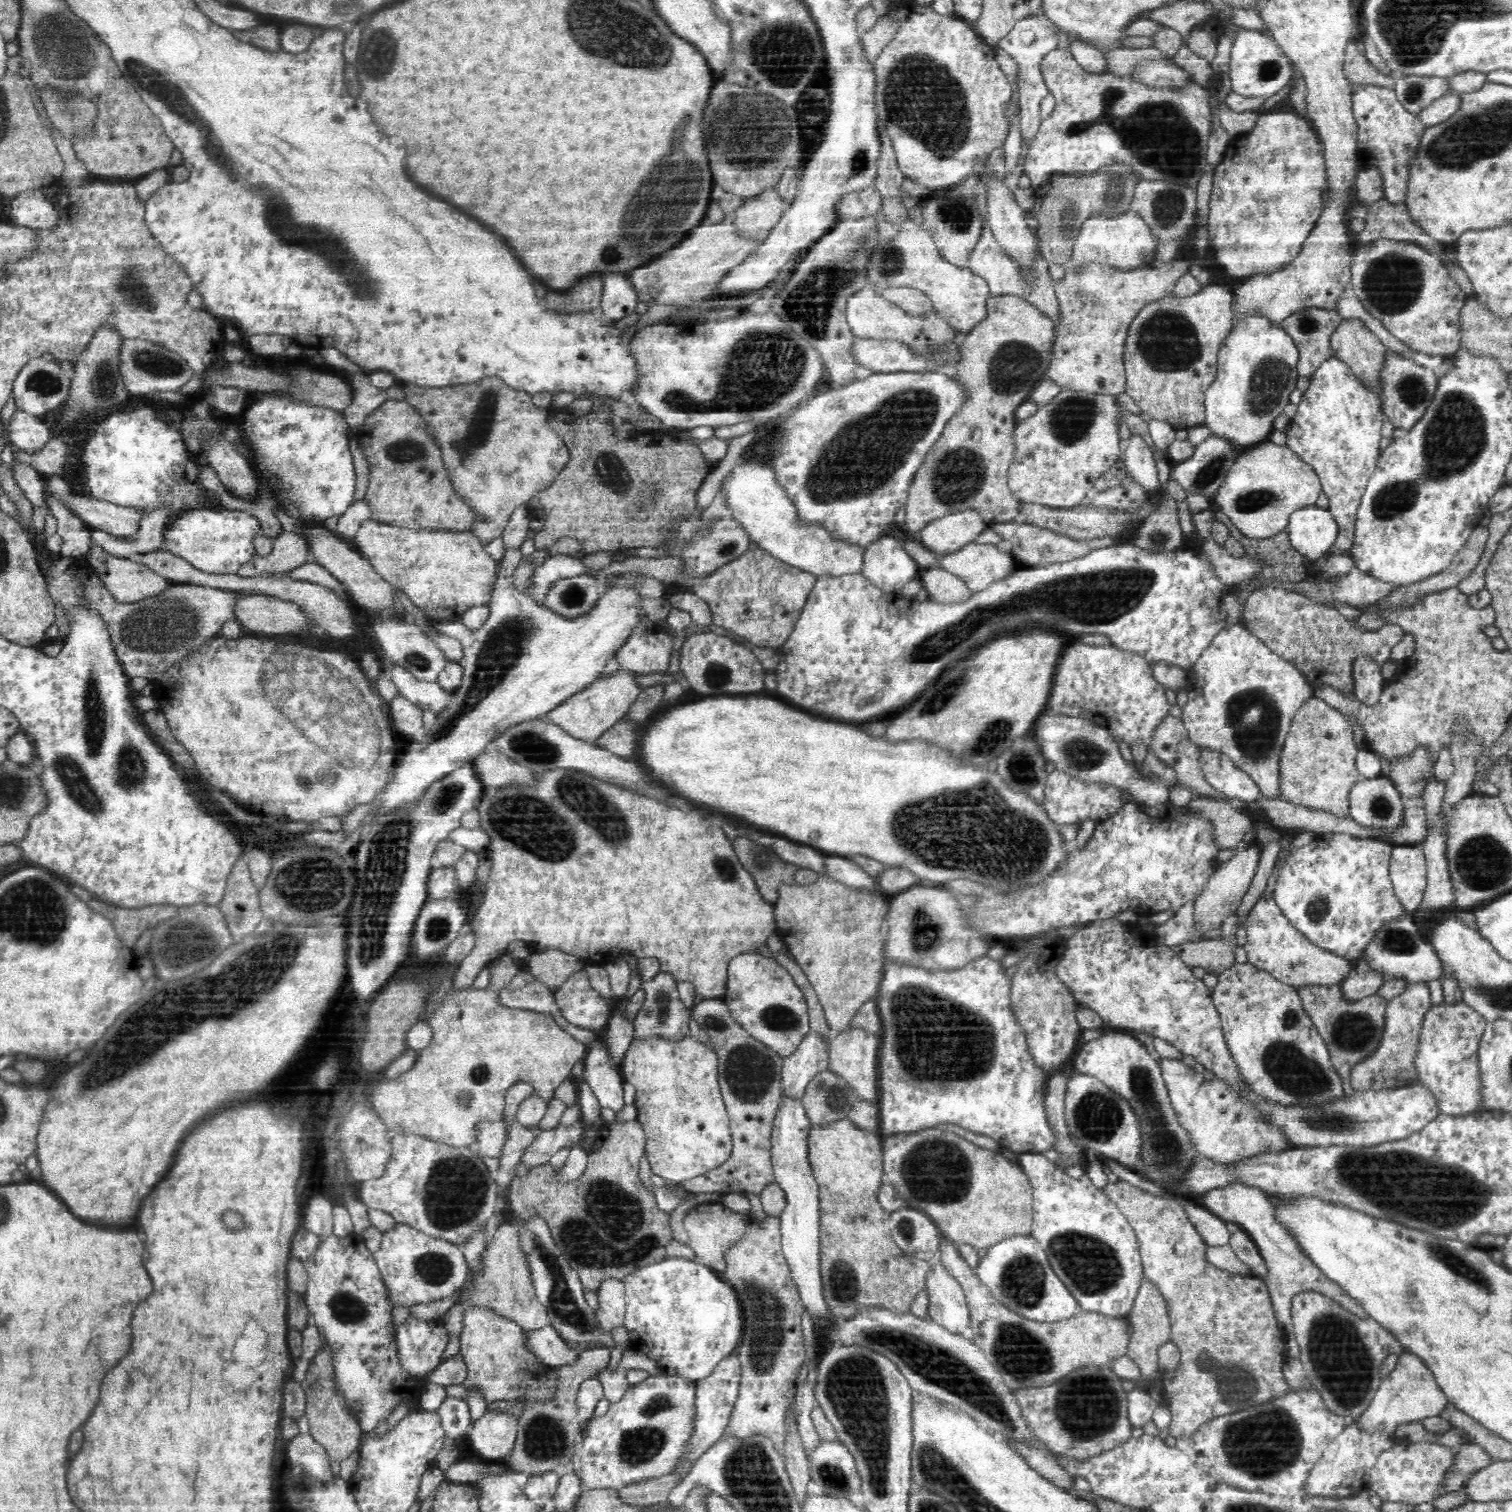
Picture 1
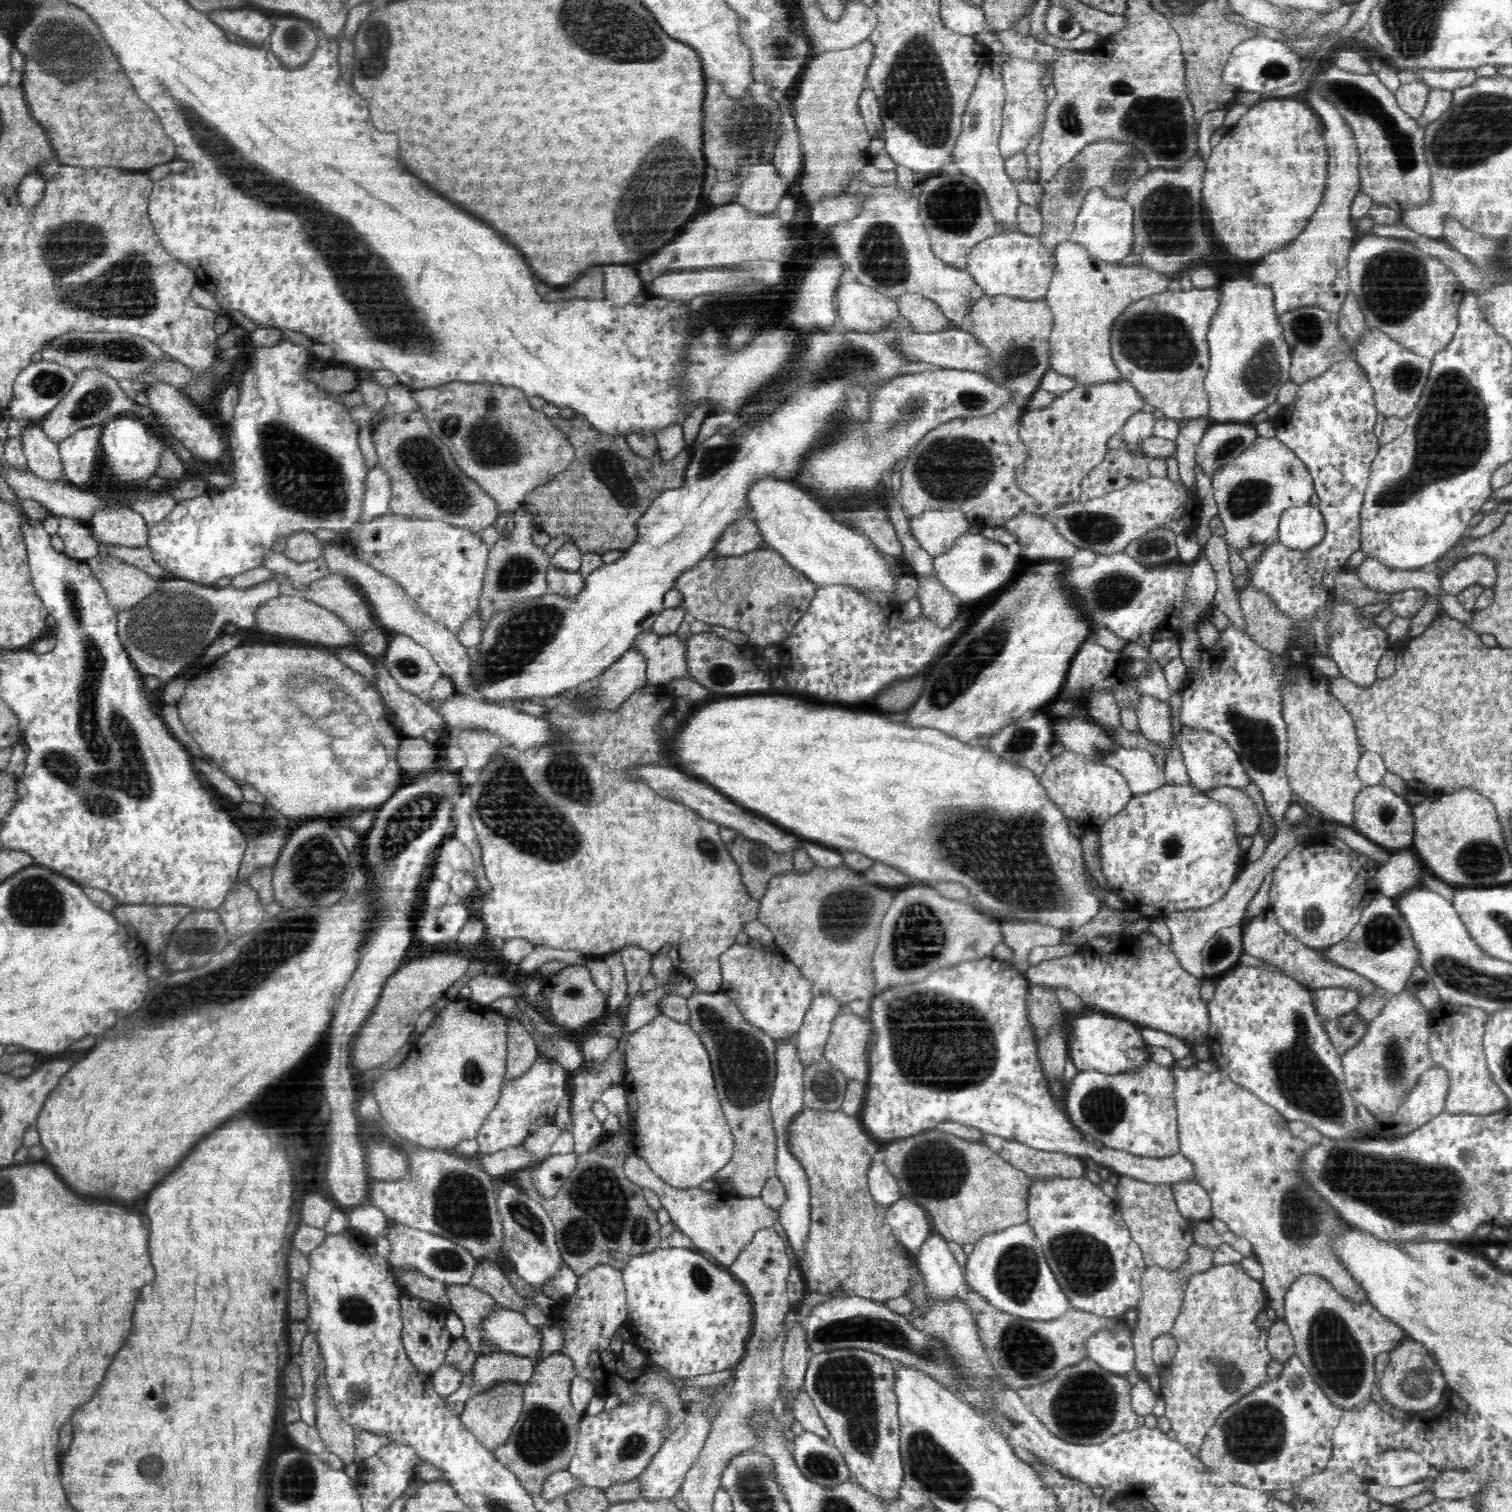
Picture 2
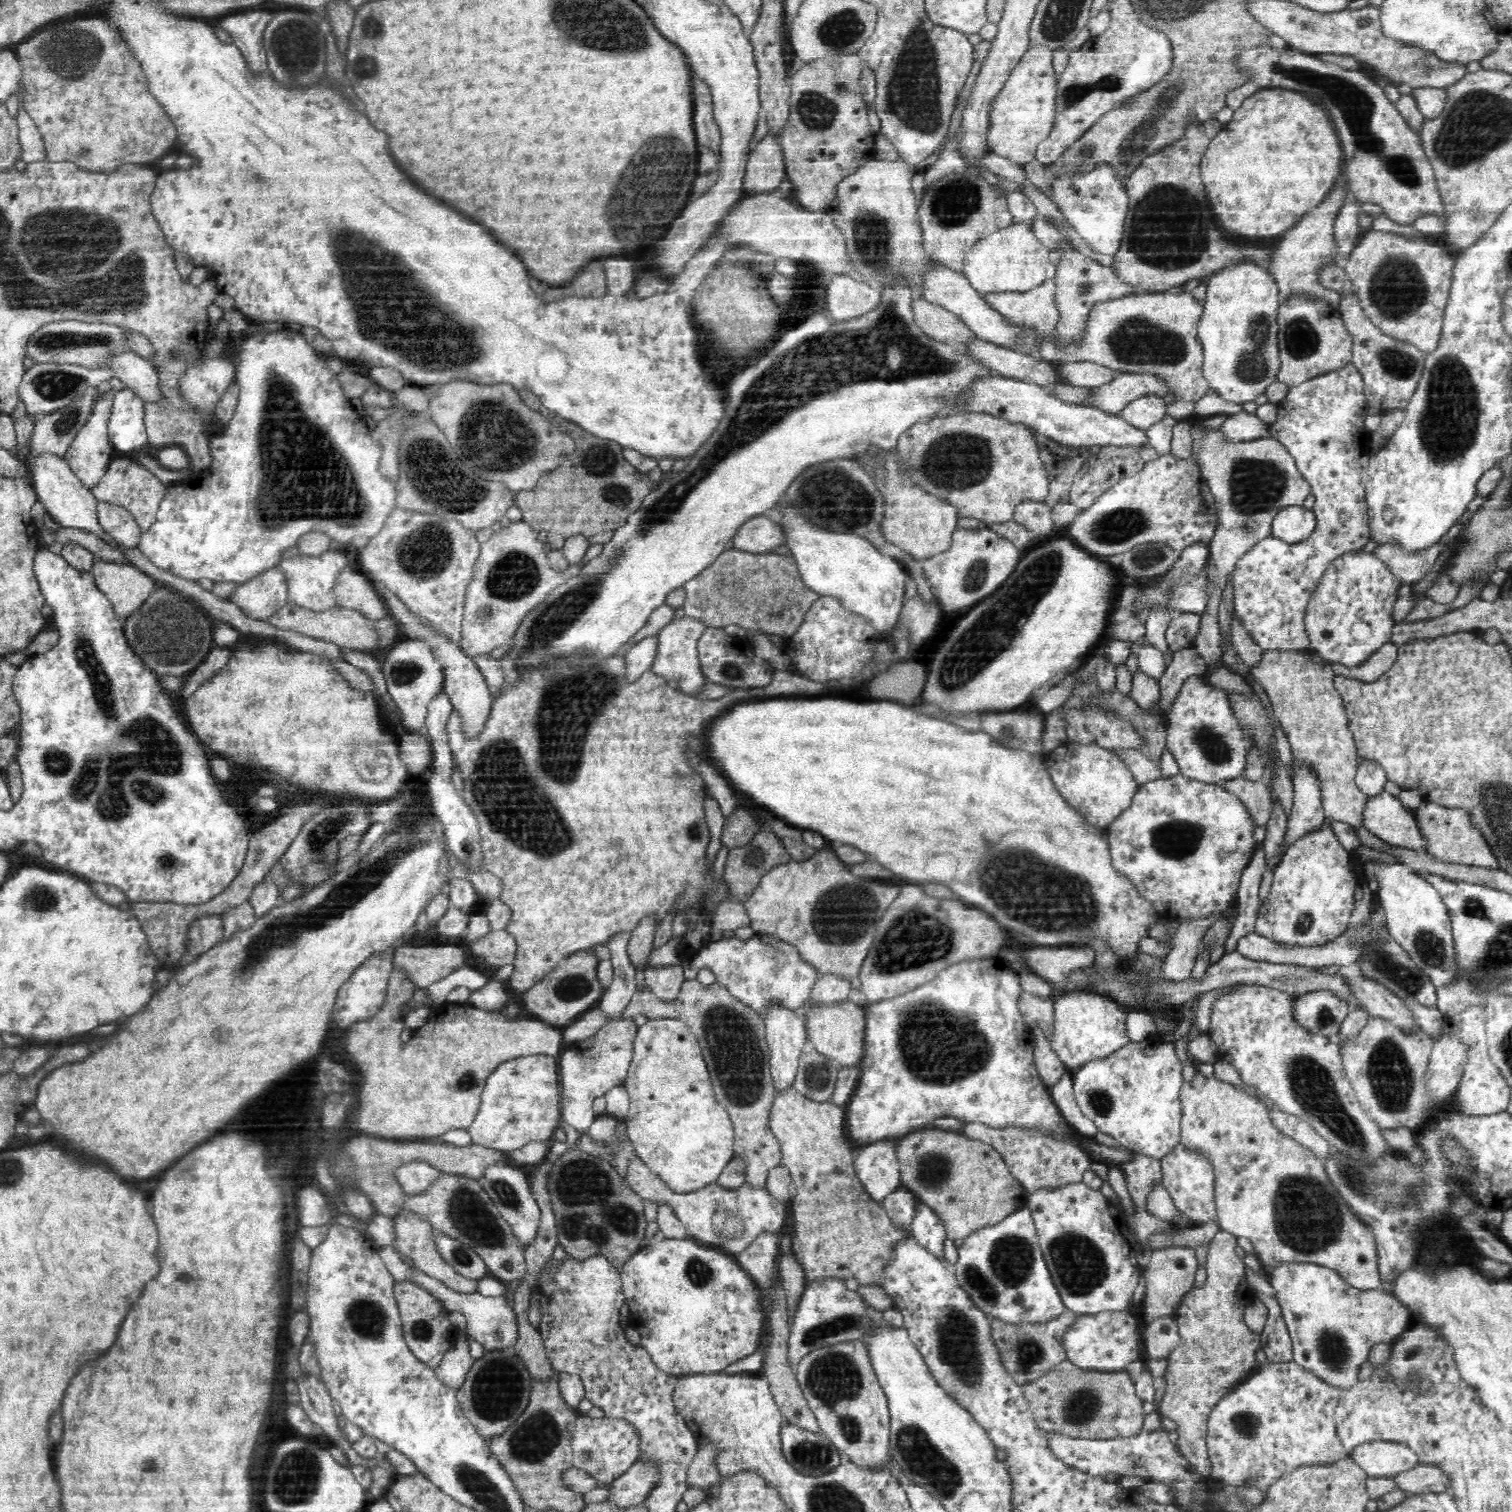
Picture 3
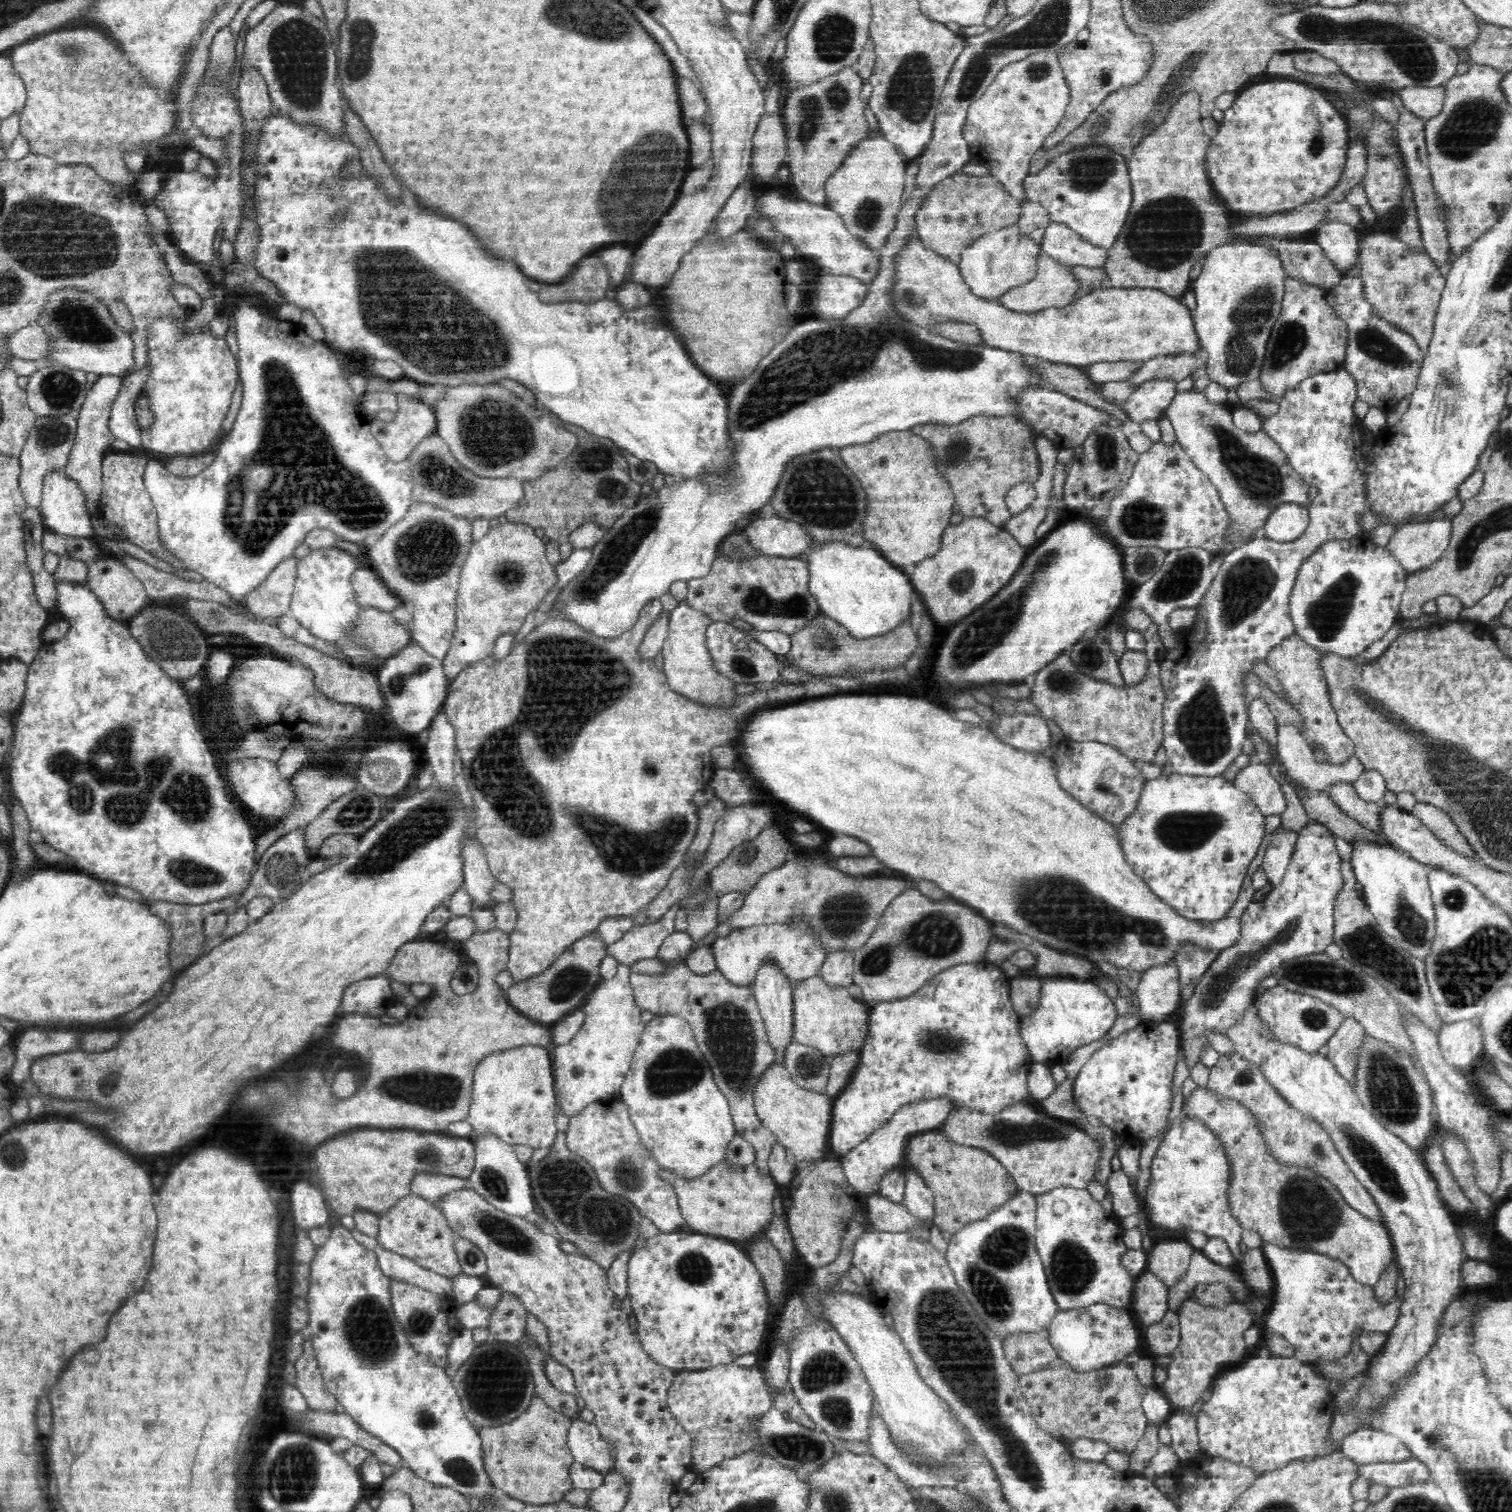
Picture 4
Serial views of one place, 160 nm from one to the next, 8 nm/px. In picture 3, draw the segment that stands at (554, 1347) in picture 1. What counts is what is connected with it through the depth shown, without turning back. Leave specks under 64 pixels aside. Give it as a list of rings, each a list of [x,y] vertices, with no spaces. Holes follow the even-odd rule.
[[[381,1246],[377,1247],[377,1251],[396,1283],[402,1281],[413,1282],[435,1296],[443,1305],[443,1308],[449,1311],[459,1310],[462,1312],[467,1318],[466,1332],[469,1340],[476,1340],[476,1342],[482,1344],[486,1352],[489,1350],[506,1350],[512,1342],[516,1342],[519,1332],[515,1310],[510,1307],[510,1304],[506,1303],[504,1297],[484,1296],[480,1293],[465,1295],[449,1290],[440,1280],[433,1279],[432,1276],[428,1276],[419,1268],[410,1267],[407,1263],[404,1263],[398,1251],[394,1251],[394,1247]]]

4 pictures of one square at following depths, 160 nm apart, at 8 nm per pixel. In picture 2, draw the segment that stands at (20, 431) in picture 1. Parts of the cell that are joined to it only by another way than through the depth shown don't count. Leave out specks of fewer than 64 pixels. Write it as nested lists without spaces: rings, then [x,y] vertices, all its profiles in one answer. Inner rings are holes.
[[[29,425],[20,434],[27,468],[36,476],[48,482],[68,484],[60,460],[58,443],[50,440],[43,428]]]

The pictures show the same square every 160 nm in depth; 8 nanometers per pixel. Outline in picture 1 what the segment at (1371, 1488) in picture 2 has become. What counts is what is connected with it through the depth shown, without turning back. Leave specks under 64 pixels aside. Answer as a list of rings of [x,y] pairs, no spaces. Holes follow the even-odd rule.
[[[1480,1444],[1461,1445],[1460,1454],[1456,1456],[1456,1462],[1445,1476],[1443,1491],[1465,1491],[1467,1484],[1472,1480],[1472,1476],[1488,1468],[1490,1463],[1494,1461],[1494,1458]]]

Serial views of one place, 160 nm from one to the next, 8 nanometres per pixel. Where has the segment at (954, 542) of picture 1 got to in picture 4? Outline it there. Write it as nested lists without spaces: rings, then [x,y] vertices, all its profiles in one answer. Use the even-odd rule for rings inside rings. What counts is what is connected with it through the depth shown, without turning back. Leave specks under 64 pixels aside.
[[[892,431],[888,436],[880,436],[880,440],[871,440],[866,444],[856,443],[855,446],[836,451],[864,489],[868,510],[862,533],[866,541],[874,543],[882,557],[901,569],[935,556],[943,543],[941,536],[950,526],[950,517],[954,514],[955,495],[944,475],[937,474],[936,467],[933,466],[934,452],[928,441],[912,431]]]

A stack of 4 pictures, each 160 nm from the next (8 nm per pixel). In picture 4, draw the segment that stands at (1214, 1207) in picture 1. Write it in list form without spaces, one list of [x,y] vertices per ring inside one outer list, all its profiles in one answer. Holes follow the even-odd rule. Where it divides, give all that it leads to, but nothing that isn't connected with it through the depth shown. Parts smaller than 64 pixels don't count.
[[[1201,1085],[1187,1098],[1181,1114],[1181,1118],[1200,1119],[1200,1122],[1220,1139],[1224,1154],[1228,1155],[1228,1210],[1232,1211],[1232,1218],[1240,1223],[1242,1229],[1255,1230],[1260,1234],[1261,1246],[1274,1244],[1300,1251],[1320,1252],[1344,1263],[1352,1273],[1352,1278],[1362,1284],[1373,1287],[1380,1280],[1380,1276],[1395,1256],[1386,1226],[1370,1220],[1366,1215],[1348,1206],[1339,1189],[1326,1176],[1320,1176],[1315,1169],[1304,1168],[1303,1165],[1282,1164],[1276,1160],[1263,1139],[1259,1120],[1250,1109],[1236,1100],[1228,1101],[1228,1098],[1216,1097],[1216,1093],[1212,1093],[1210,1088]]]

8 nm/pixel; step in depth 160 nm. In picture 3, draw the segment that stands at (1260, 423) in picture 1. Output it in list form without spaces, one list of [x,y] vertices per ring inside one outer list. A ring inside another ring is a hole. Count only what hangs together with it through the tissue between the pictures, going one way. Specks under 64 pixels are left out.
[[[1240,261],[1238,263],[1231,264],[1228,267],[1222,267],[1212,273],[1212,277],[1206,284],[1206,292],[1203,304],[1203,314],[1200,317],[1199,323],[1197,324],[1197,337],[1200,341],[1200,344],[1203,346],[1203,375],[1210,388],[1218,392],[1224,400],[1228,402],[1250,402],[1254,398],[1258,398],[1260,394],[1266,392],[1266,386],[1276,378],[1276,374],[1279,372],[1280,368],[1280,357],[1279,357],[1279,344],[1278,342],[1278,333],[1279,333],[1279,324],[1277,323],[1279,308],[1281,299],[1279,288],[1277,283],[1272,277],[1272,273],[1268,269],[1258,266],[1258,264],[1253,263],[1252,261]]]

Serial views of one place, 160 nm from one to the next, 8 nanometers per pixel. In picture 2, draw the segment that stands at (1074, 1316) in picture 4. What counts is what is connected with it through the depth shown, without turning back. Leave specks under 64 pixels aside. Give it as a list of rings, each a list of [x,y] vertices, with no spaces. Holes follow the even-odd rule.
[[[1122,1322],[1116,1331],[1096,1331],[1086,1342],[1087,1358],[1116,1374],[1135,1369],[1132,1329]]]

